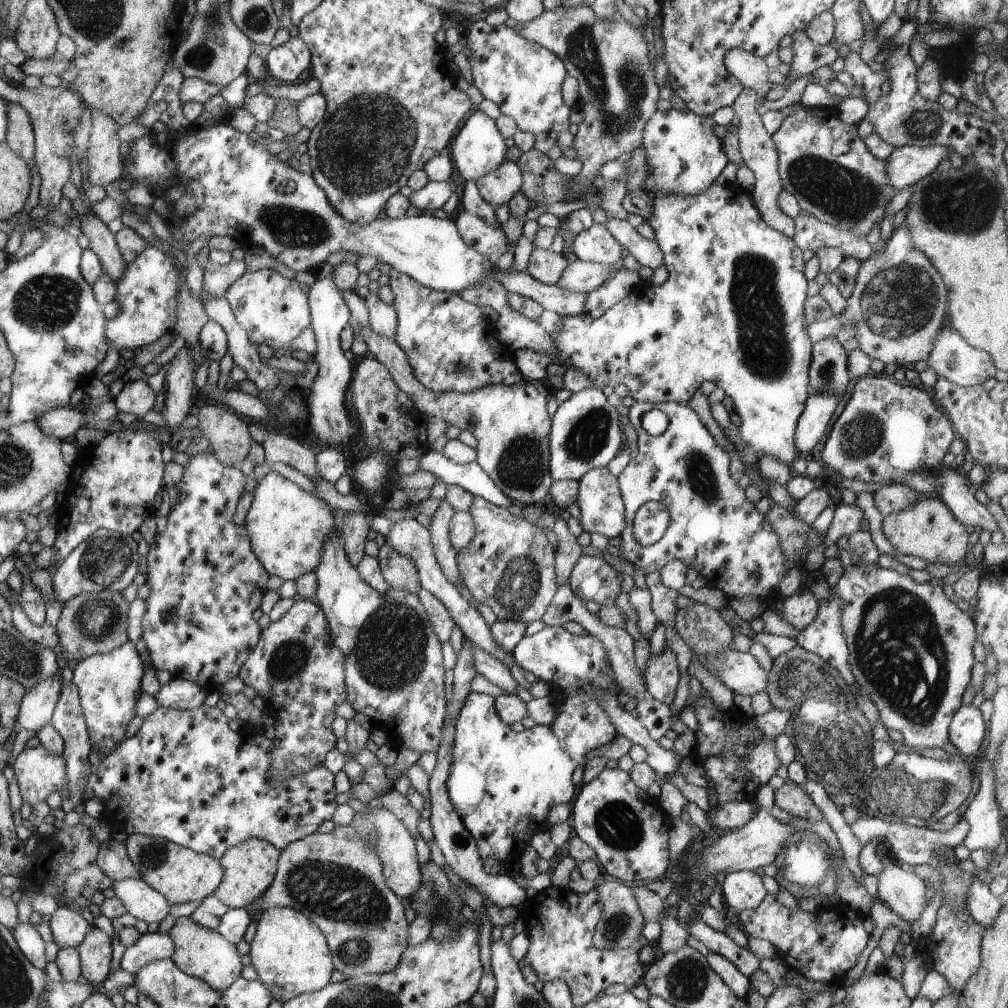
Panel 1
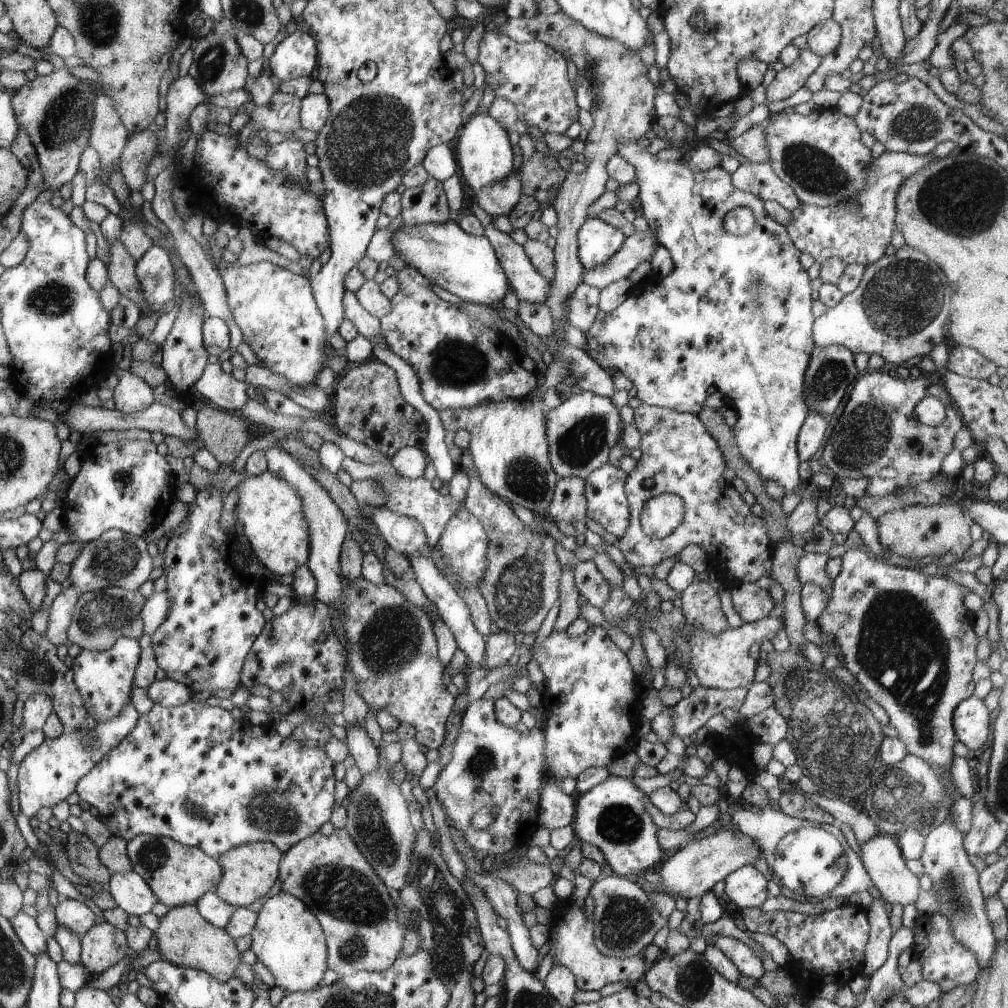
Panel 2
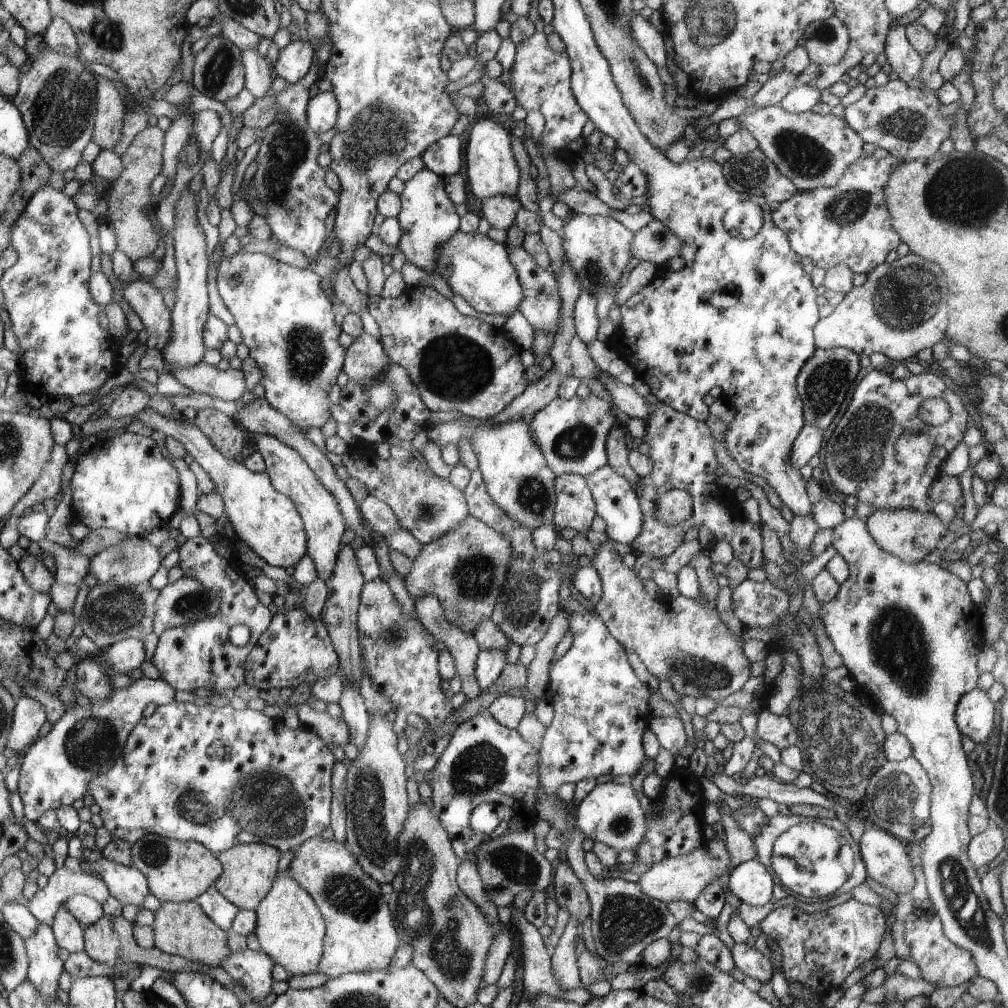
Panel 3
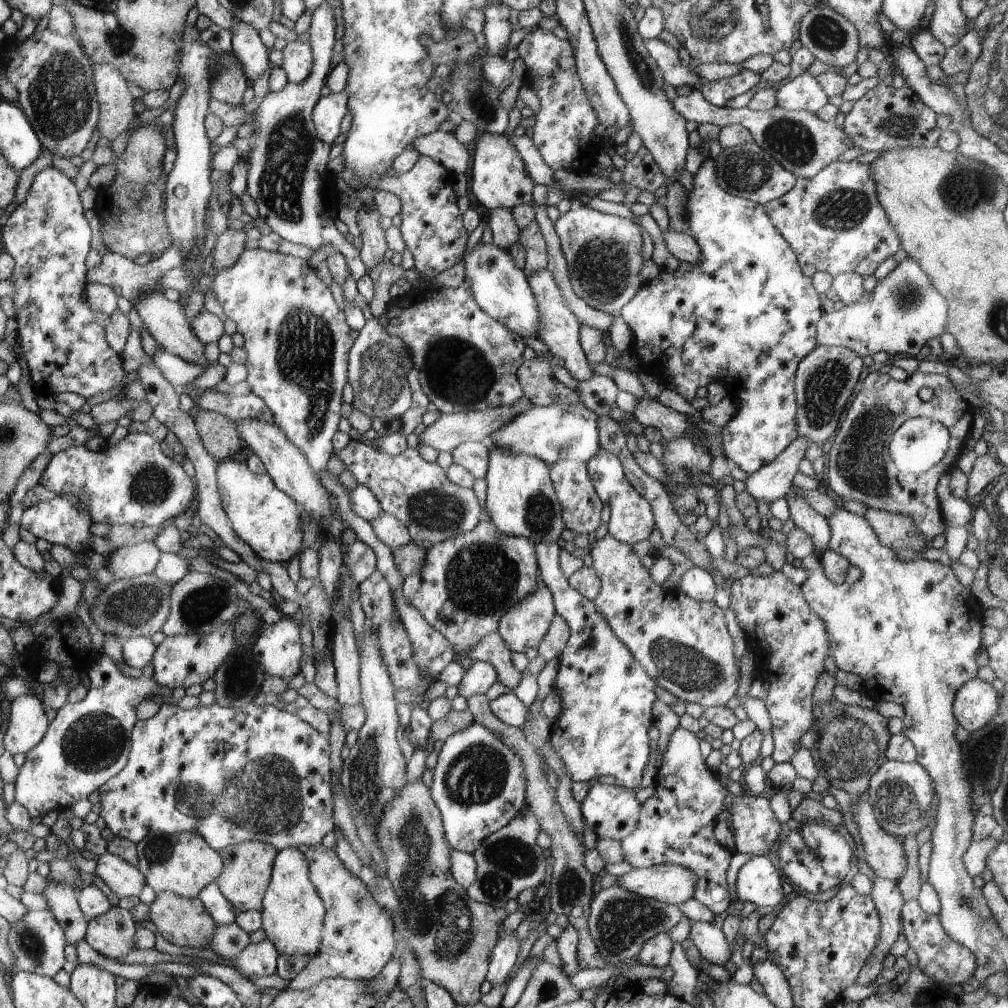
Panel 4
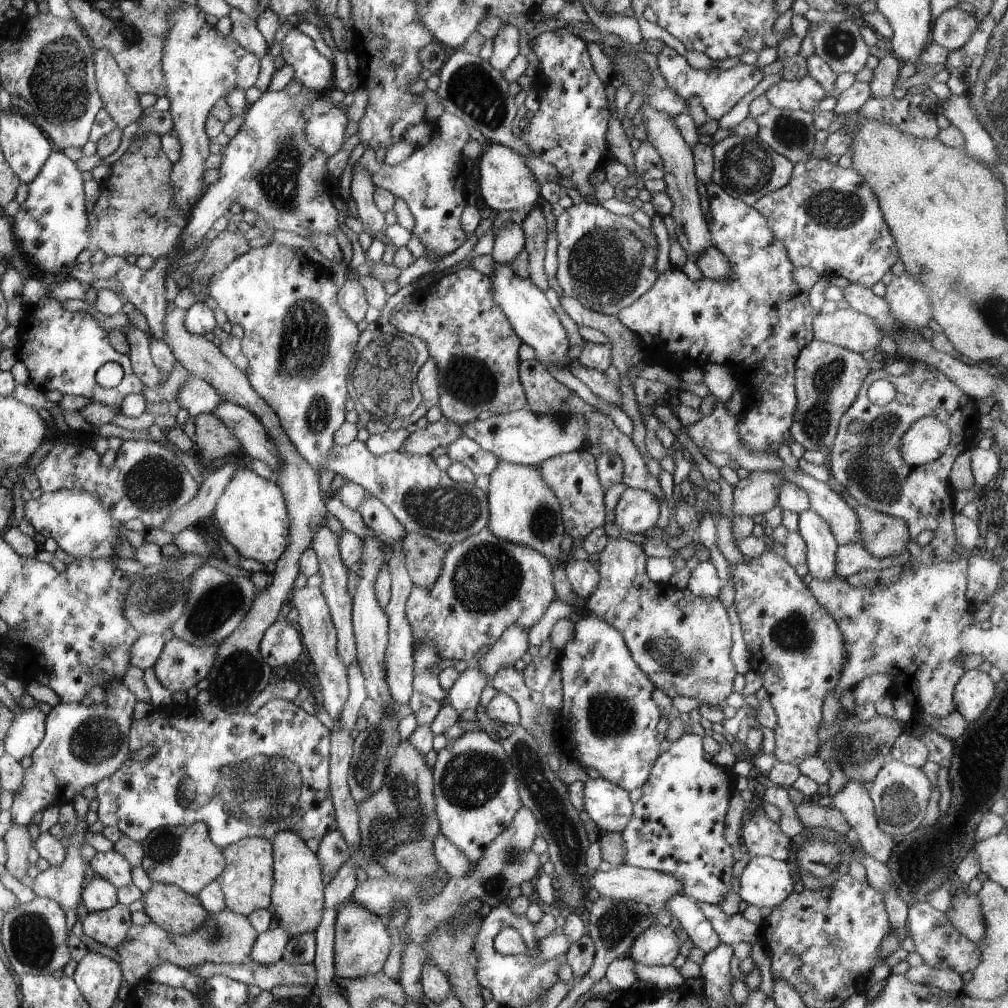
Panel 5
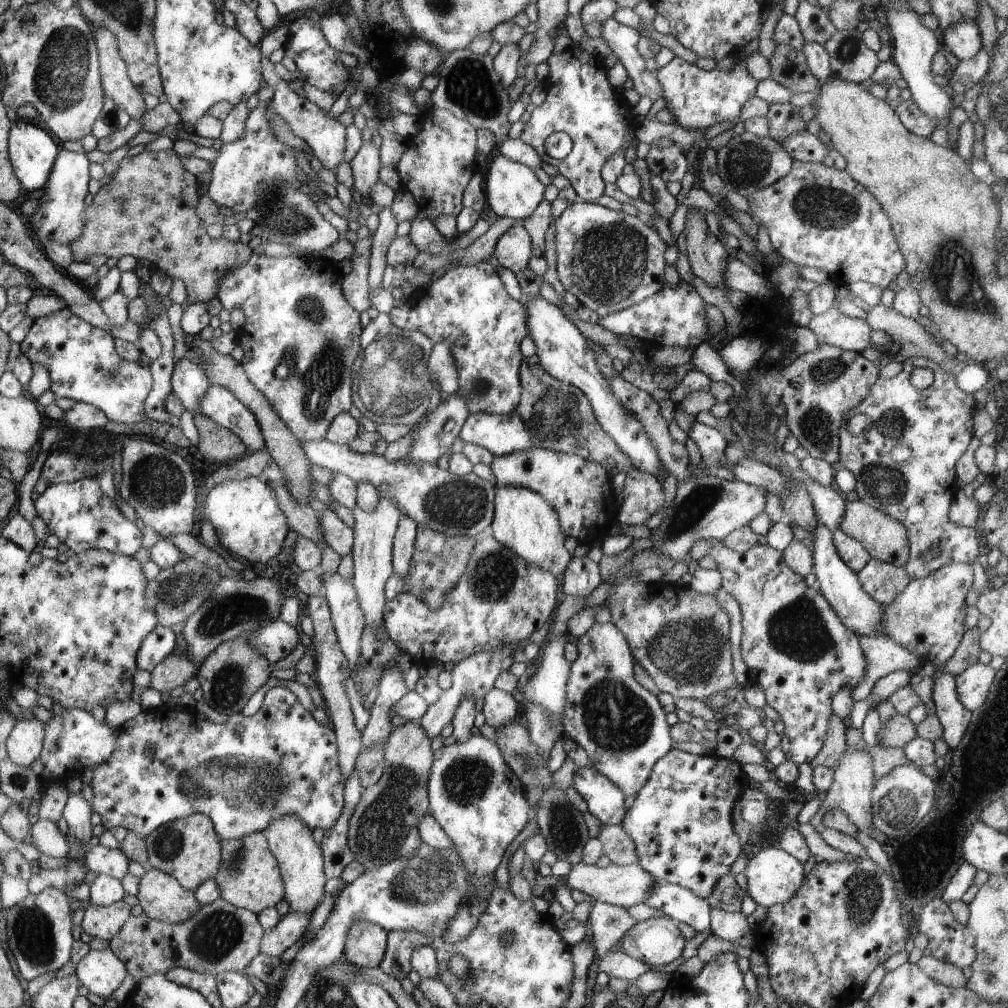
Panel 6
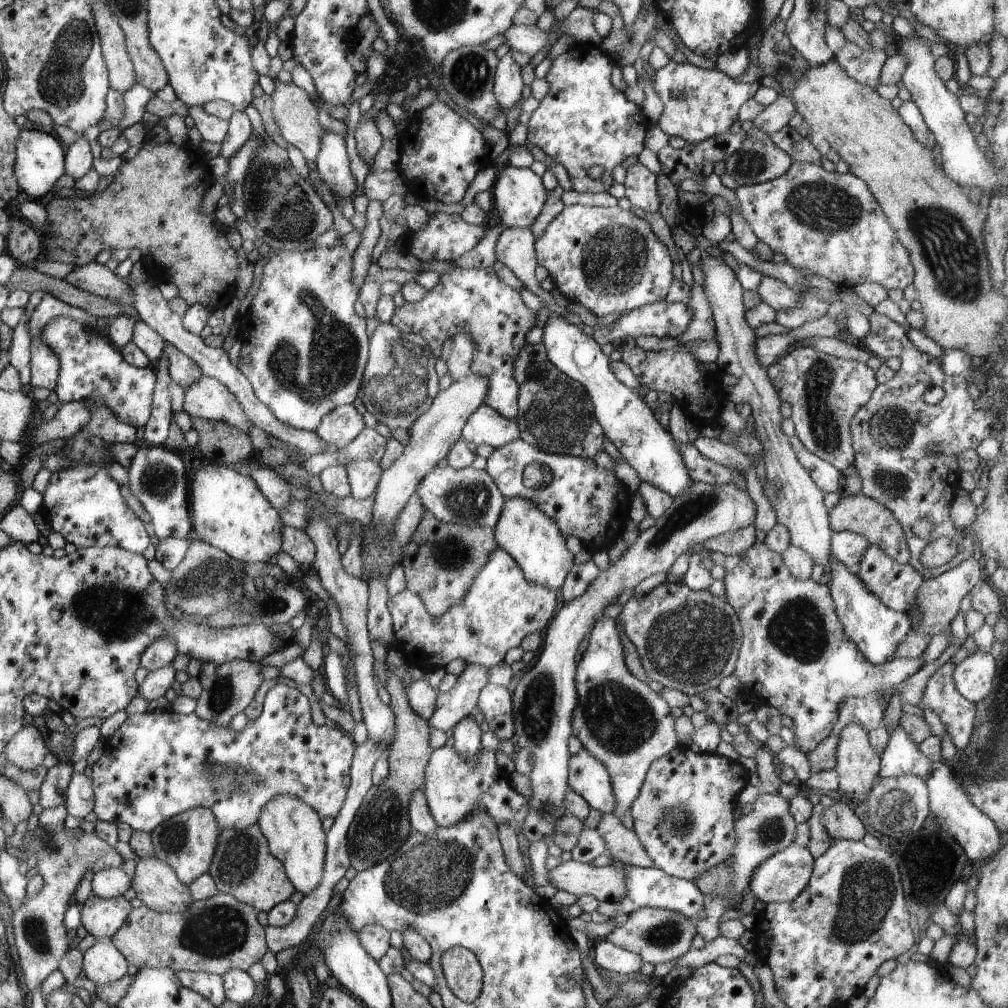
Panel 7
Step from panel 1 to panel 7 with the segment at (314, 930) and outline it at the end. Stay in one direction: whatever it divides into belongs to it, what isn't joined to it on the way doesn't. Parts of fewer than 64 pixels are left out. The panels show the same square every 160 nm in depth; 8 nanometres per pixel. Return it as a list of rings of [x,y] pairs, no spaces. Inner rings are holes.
[[[277,795],[268,803],[258,820],[258,826],[272,842],[272,854],[283,862],[284,870],[295,890],[309,895],[323,877],[325,861],[325,836],[322,830],[322,818],[311,807],[299,798],[288,795]]]

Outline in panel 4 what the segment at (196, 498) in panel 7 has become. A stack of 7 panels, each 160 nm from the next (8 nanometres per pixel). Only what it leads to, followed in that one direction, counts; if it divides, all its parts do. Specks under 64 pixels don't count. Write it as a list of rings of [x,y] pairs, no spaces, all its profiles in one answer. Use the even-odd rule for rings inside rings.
[[[224,460],[218,461],[217,482],[221,504],[234,533],[240,540],[244,540],[259,558],[286,565],[293,560],[293,557],[299,555],[302,551],[302,511],[288,494],[284,494],[275,486],[270,475],[255,474],[246,463]]]

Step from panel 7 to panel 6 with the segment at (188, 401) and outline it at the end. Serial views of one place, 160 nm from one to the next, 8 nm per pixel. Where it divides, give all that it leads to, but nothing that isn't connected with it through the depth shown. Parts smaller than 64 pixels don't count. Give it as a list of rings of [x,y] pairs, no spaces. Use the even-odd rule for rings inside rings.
[[[211,385],[200,401],[199,412],[235,432],[253,452],[266,449],[266,439],[255,413],[236,399],[231,390]]]

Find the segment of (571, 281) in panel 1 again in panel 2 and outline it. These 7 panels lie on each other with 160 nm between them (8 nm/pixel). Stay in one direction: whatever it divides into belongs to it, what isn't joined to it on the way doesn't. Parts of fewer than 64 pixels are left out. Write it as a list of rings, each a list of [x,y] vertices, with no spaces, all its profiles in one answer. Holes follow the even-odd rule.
[[[650,230],[646,233],[636,231],[631,237],[625,237],[620,250],[604,264],[585,269],[582,283],[601,291],[610,283],[628,277],[641,262],[650,262],[658,246],[660,244]]]

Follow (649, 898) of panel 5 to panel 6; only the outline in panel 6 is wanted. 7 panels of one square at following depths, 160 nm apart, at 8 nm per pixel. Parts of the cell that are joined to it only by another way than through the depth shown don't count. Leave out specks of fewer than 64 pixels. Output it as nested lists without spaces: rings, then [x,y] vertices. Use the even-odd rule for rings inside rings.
[[[582,862],[572,866],[567,874],[566,882],[571,889],[586,892],[594,901],[630,908],[642,904],[649,897],[655,885],[655,878],[646,872],[638,863],[633,865],[614,865],[612,862],[606,868],[587,865]]]

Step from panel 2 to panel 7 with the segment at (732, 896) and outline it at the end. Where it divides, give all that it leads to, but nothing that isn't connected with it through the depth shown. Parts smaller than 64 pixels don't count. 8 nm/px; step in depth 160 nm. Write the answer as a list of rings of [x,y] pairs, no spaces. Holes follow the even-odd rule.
[[[792,843],[790,846],[783,848],[769,856],[749,878],[749,888],[752,890],[757,900],[762,900],[764,904],[770,903],[791,903],[808,884],[813,871],[812,854],[807,848],[802,848],[797,844]]]

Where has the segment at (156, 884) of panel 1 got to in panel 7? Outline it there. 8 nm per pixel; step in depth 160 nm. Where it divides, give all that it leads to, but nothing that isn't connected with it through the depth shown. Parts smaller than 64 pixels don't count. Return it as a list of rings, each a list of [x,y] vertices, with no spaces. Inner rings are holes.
[[[196,807],[184,811],[168,821],[164,821],[151,832],[155,857],[168,863],[178,873],[178,877],[190,886],[198,877],[209,872],[221,829],[211,810]]]

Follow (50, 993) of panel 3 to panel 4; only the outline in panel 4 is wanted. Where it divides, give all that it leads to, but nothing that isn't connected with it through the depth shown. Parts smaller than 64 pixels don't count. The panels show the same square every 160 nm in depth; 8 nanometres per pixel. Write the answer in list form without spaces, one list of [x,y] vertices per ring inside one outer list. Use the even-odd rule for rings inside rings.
[[[28,910],[22,920],[11,924],[11,933],[8,934],[12,954],[16,956],[14,960],[14,971],[25,971],[39,976],[48,976],[53,978],[56,972],[60,972],[64,964],[64,946],[66,943],[66,934],[60,926],[56,916],[46,910]]]

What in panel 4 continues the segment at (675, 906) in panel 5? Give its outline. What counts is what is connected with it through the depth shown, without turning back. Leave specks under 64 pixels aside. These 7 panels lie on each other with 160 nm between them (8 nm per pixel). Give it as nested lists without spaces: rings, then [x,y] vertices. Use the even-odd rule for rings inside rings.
[[[690,919],[690,941],[709,964],[725,966],[731,959],[729,944],[720,928]]]

